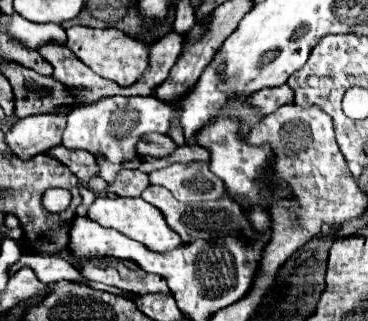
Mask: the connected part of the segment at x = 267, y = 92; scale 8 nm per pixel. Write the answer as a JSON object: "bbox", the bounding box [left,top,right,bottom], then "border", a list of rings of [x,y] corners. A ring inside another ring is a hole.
{"bbox":[245,84,293,114],"border":[[[283,84],[277,88],[265,88],[263,92],[255,92],[253,96],[247,98],[245,106],[259,110],[261,114],[271,114],[287,102],[293,102],[293,90],[287,84]]]}

